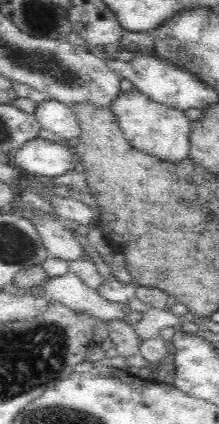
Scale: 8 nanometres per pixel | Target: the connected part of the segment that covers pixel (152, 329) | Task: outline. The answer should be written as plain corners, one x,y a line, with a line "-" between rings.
149,307
146,312
142,312
142,317
132,326
135,334
143,341
150,340
150,338
159,337
159,332
168,327
181,325
181,323
188,321
188,316
176,316
166,309
156,309

